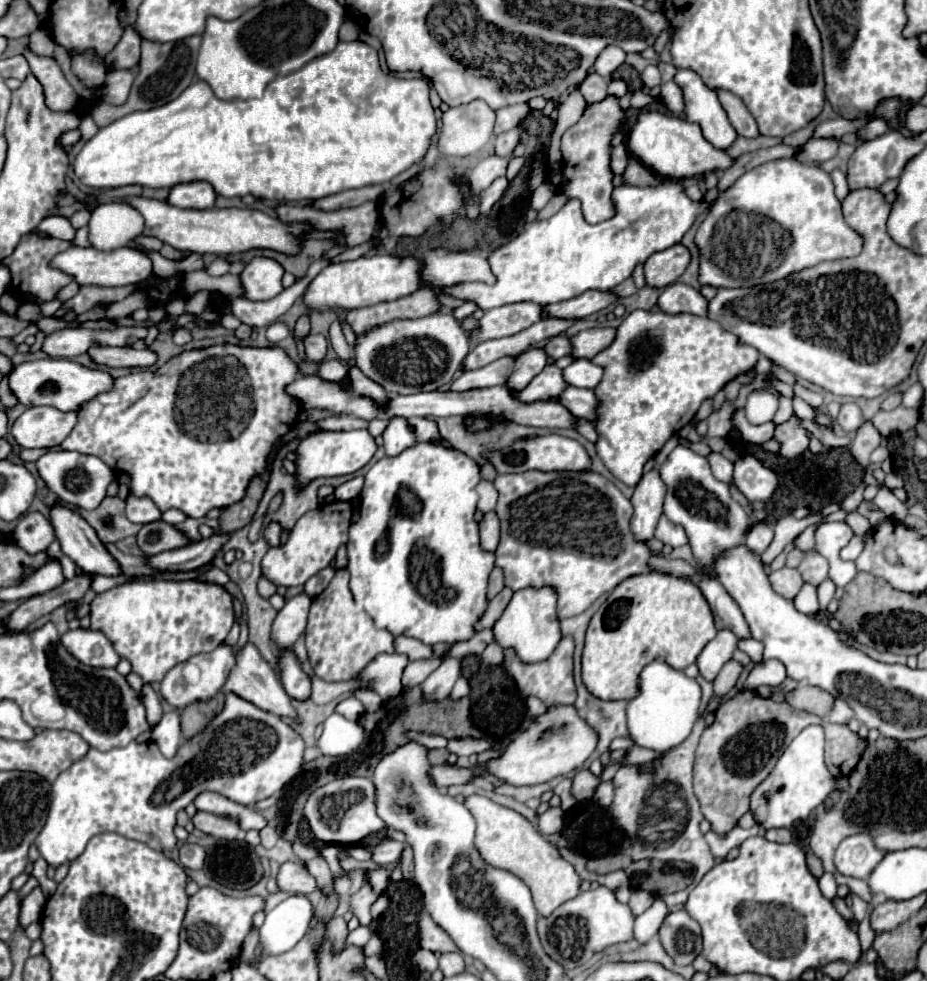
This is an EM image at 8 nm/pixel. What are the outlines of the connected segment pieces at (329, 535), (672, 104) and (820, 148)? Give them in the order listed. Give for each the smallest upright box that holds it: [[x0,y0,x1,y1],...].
[[261,502,353,586],[661,82,685,114],[795,138,839,162]]

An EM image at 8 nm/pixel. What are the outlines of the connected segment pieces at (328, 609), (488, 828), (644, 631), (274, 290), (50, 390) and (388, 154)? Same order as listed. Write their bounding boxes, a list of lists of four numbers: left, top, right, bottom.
[[305,570,395,682],[465,796,581,916],[583,574,717,700],[239,258,283,300],[9,358,113,412],[73,42,435,202]]

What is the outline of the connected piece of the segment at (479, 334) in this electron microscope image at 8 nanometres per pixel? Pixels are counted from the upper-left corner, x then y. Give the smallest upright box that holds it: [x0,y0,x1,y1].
[467,302,541,344]

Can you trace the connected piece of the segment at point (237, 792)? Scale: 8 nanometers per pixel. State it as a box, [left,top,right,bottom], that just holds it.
[35,694,303,868]

